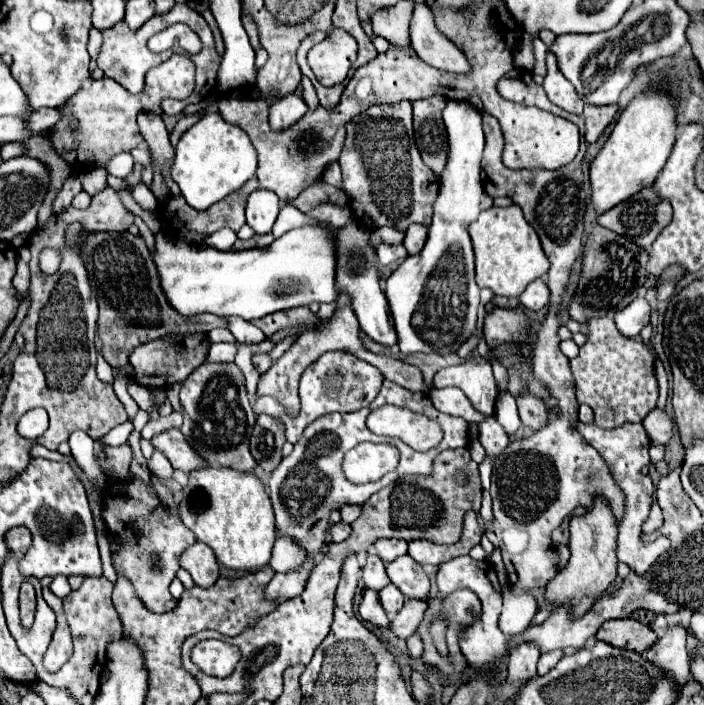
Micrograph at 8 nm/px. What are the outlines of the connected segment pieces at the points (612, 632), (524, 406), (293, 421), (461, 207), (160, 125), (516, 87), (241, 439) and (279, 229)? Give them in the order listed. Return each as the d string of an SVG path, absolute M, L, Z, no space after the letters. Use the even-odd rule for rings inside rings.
M618 618L618 620L604 622L596 638L616 648L644 652L656 642L656 632L634 618Z
M528 390L520 392L520 396L518 396L518 410L520 410L522 424L532 428L532 430L538 430L548 420L548 410L546 410L544 402L540 398L532 396Z
M330 351L324 356L324 362L320 360L322 366L312 366L308 368L308 372L302 376L300 382L300 398L302 398L302 410L296 418L290 418L288 414L284 414L284 410L280 408L280 404L274 398L262 396L258 398L258 402L254 404L254 410L260 414L268 414L272 418L278 418L284 426L286 426L286 440L296 444L304 432L304 428L314 422L316 418L328 414L328 412L352 412L352 410L360 410L364 406L368 406L380 392L380 386L384 382L382 374L378 372L378 368L374 368L372 364L356 358L354 354L348 354L343 351ZM338 378L338 380L334 380ZM342 378L342 384L340 384Z
M452 100L444 108L442 118L450 140L450 154L448 164L440 174L440 194L434 202L434 218L426 246L420 256L408 256L386 280L386 298L402 354L456 352L474 332L480 306L480 288L474 280L474 250L468 226L478 218L480 196L484 194L480 178L484 150L482 116L472 104Z
M140 114L138 116L138 126L140 126L140 134L148 142L148 148L152 152L154 162L162 168L166 186L170 188L172 194L178 194L178 186L170 176L170 168L174 164L176 154L174 154L174 146L170 144L168 130L166 130L162 118L156 116L156 114Z
M514 68L512 72L508 72L506 76L500 78L498 82L498 94L506 100L524 104L524 106L538 106L542 110L548 110L552 114L558 114L570 122L576 122L580 132L584 132L584 120L578 114L570 114L566 110L562 110L560 106L552 104L544 92L542 86L538 86L532 80L532 72L530 70L522 70L522 68Z
M204 362L182 384L172 384L172 386L168 386L166 392L168 392L168 400L170 400L172 408L184 416L182 432L184 432L186 440L192 444L192 448L196 452L200 452L200 456L210 466L224 466L224 468L232 468L238 472L254 472L254 468L258 464L250 454L248 442L250 442L250 434L252 434L252 426L256 422L256 416L248 402L244 374L234 362Z
M286 204L286 206L280 210L280 214L278 214L278 220L276 220L276 224L274 224L272 234L274 234L276 238L280 238L280 236L286 234L288 230L292 230L292 228L300 228L300 226L304 226L304 224L312 224L312 222L314 222L314 220L308 218L306 214L302 214L296 206Z

